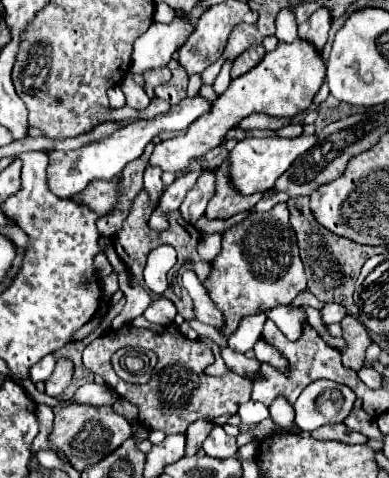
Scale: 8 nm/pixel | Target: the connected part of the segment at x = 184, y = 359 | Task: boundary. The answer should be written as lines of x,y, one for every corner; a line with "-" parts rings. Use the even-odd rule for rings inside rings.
130,324
122,326
120,330
110,330
108,334
88,344
84,350
84,366
94,374
102,376
120,398
126,398
138,408
140,426
148,430
162,430
166,434
184,434
186,428
196,420
214,420
218,416
236,414
238,406
250,400
252,382
248,378
236,376
232,372
226,372
224,376
208,376
206,368
210,364
214,364
214,354
206,342
190,342
178,332
156,334
152,330
134,328
-
126,346
144,346
158,354
158,364
148,384
136,386
116,376
110,364
110,356

